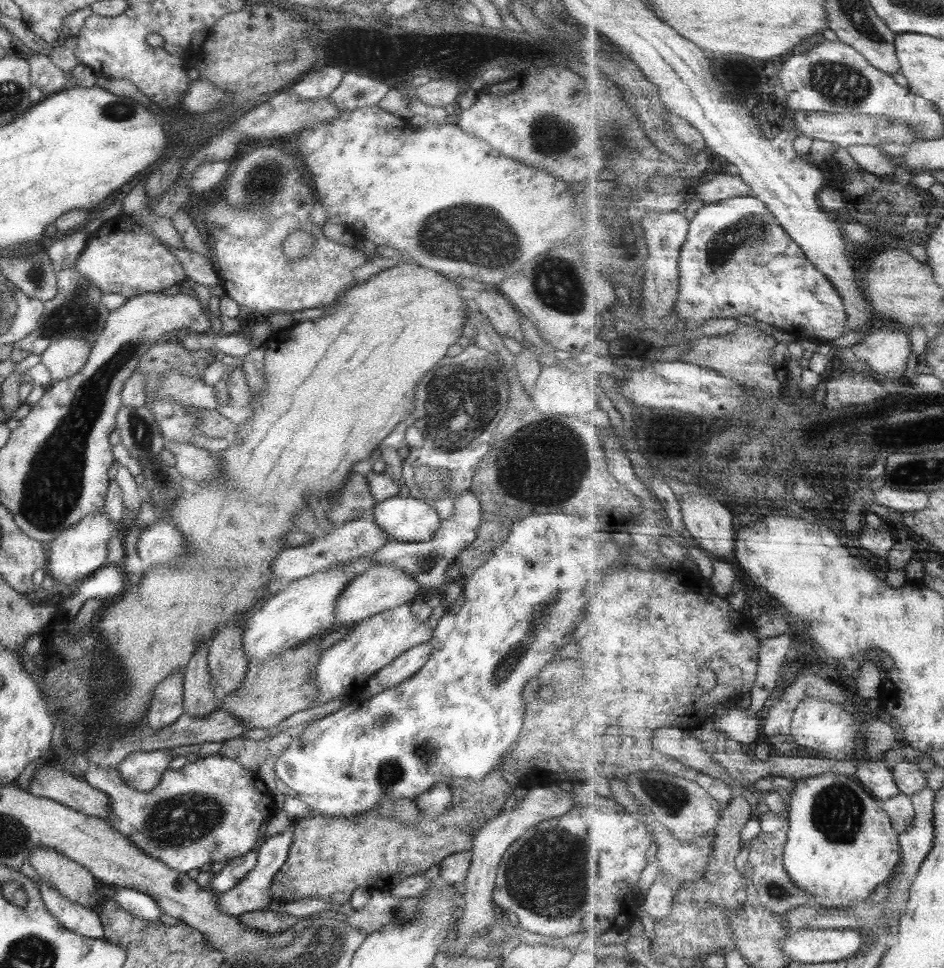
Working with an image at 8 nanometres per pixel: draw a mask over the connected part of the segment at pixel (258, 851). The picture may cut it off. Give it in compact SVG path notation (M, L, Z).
M291 819L287 829L273 837L263 838L255 849L256 861L253 868L231 890L217 894L217 910L227 916L239 917L241 914L262 911L272 902L269 885L273 875L281 868L286 859L292 830L297 819Z

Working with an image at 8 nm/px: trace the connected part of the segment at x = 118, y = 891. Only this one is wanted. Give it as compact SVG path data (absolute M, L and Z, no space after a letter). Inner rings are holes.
M116 887L114 892L111 898L113 902L138 919L157 922L161 914L163 915L161 909L157 907L157 901L153 900L152 896L130 888Z

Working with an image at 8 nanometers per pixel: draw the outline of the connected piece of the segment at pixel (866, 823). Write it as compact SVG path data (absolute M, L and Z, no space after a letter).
M826 773L821 776L796 780L788 804L788 823L788 842L784 849L784 867L787 869L792 880L800 888L806 890L811 896L815 896L815 899L817 899L817 903L815 904L819 904L821 907L851 907L851 905L870 900L873 892L877 890L877 886L880 884L889 885L893 877L897 874L898 868L901 866L902 849L899 848L899 838L897 838L899 834L894 829L891 817L884 810L884 802L873 797L856 778L847 777L840 773Z

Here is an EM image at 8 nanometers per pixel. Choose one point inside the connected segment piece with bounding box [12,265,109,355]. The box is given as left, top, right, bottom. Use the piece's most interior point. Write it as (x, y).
(76, 311)

